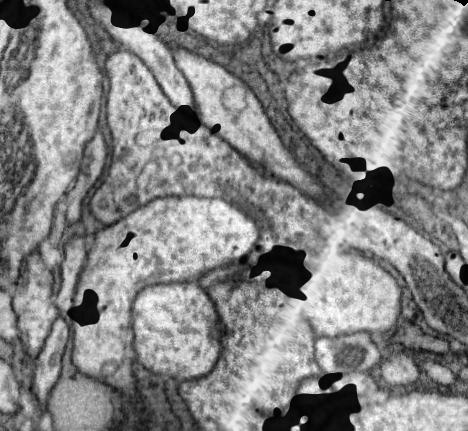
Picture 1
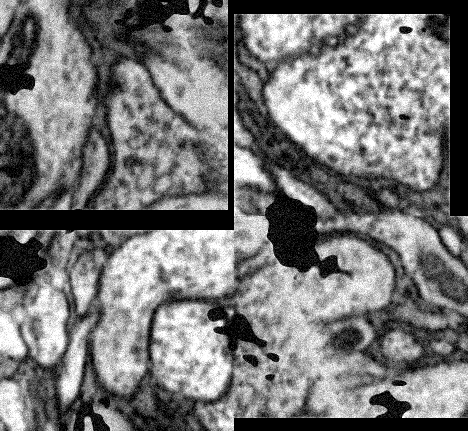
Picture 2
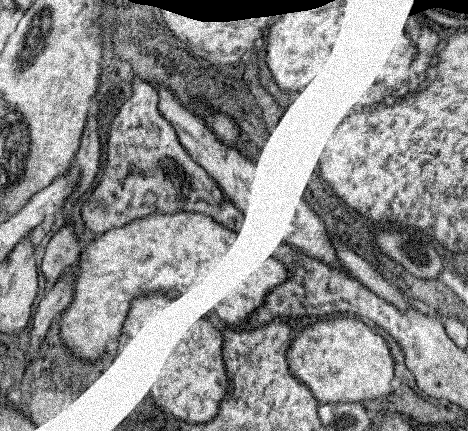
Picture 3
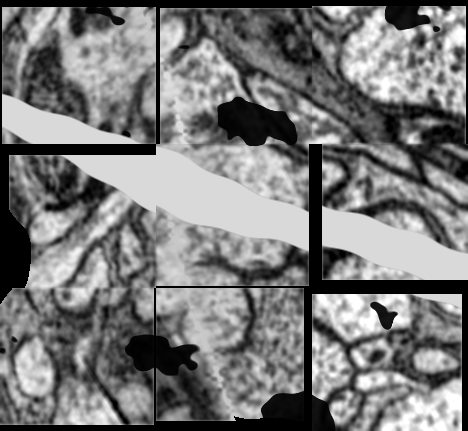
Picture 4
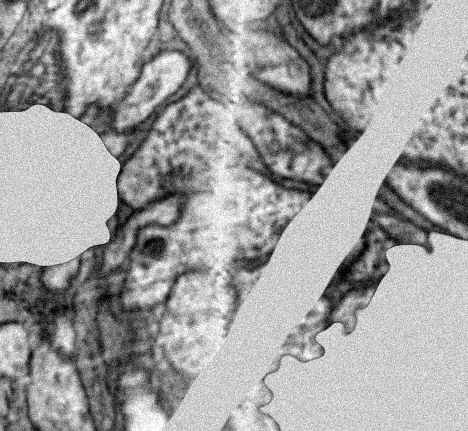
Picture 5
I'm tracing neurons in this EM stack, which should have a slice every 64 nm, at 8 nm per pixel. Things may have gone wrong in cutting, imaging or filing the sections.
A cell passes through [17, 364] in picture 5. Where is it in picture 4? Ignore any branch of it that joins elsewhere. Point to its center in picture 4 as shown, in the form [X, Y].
[37, 374]

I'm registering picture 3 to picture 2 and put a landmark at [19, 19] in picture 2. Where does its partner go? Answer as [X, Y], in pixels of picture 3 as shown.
[28, 20]

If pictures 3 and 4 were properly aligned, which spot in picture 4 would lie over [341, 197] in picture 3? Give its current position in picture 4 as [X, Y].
[365, 97]

